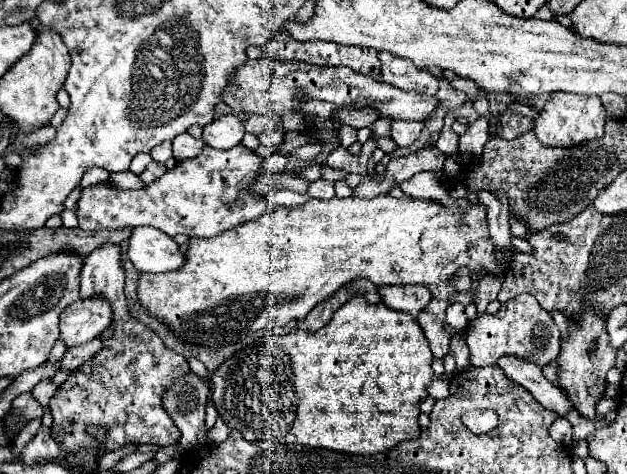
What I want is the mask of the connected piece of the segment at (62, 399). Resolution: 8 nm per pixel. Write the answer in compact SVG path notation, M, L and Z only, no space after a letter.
M103 245L85 257L81 271L81 297L107 297L113 307L115 331L109 341L103 341L103 349L75 369L51 399L51 427L55 441L73 451L91 443L91 437L85 433L85 425L89 423L109 429L105 441L107 453L131 441L155 443L163 447L177 443L181 437L161 399L163 391L169 389L177 377L189 373L189 365L185 357L167 349L155 331L129 315L123 285L125 269L121 263L119 245Z

